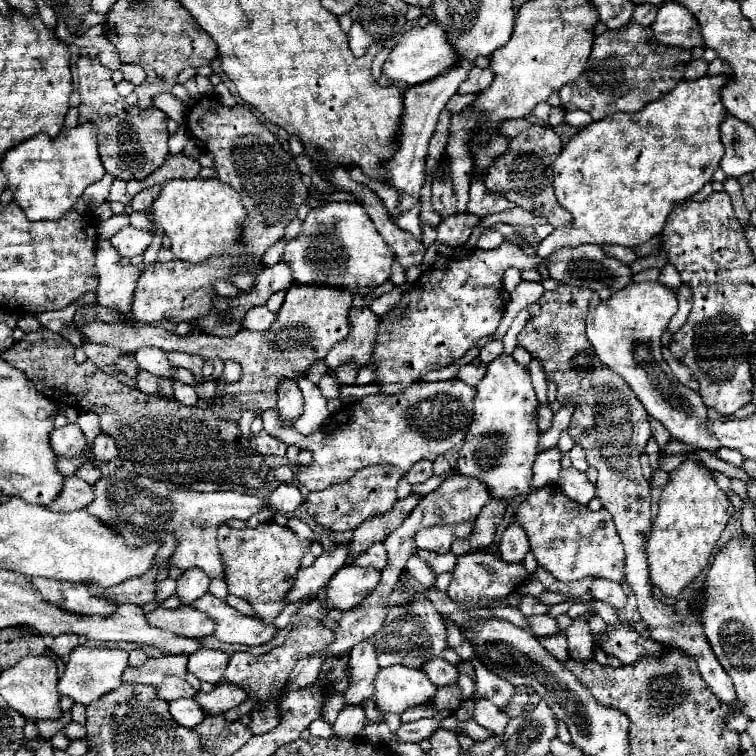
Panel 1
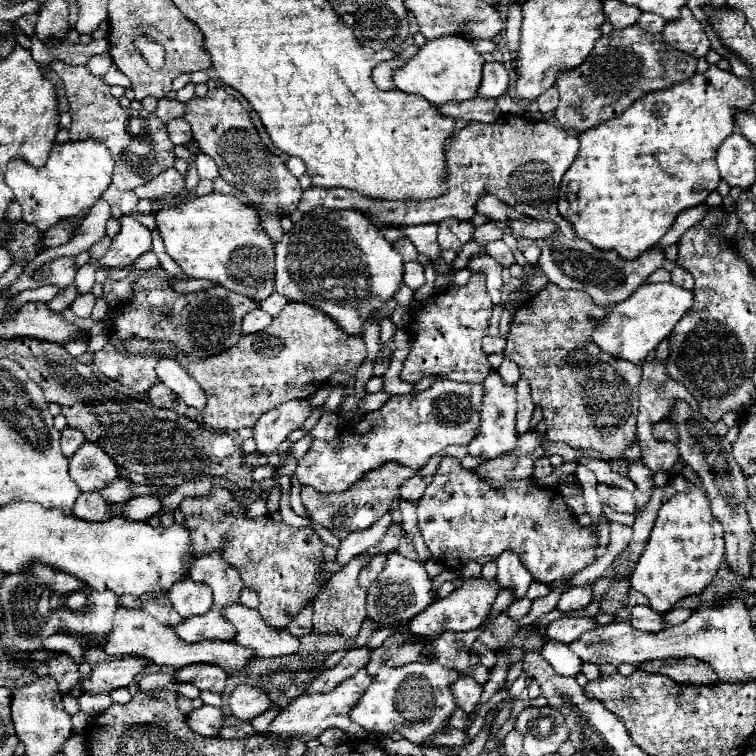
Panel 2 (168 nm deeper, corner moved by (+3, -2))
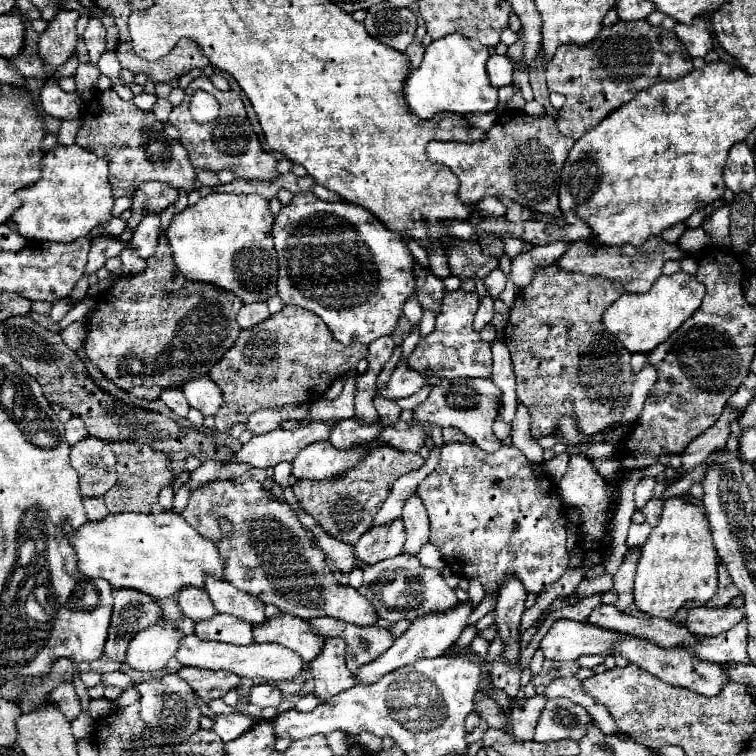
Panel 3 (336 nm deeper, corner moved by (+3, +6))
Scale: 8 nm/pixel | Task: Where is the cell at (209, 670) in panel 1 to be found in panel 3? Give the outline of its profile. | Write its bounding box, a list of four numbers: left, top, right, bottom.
[179,668,241,702]

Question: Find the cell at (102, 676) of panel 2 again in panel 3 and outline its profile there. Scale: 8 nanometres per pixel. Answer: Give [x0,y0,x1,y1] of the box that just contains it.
[127,624,183,672]

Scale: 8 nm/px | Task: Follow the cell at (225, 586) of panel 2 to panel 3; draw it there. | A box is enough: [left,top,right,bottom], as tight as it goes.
[205,578,267,624]

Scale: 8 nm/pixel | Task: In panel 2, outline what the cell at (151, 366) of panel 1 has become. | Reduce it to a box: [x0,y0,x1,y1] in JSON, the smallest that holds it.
[155,358,205,410]

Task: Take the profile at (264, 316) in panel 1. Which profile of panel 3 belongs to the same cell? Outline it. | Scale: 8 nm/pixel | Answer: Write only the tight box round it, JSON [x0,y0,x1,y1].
[237,304,269,328]

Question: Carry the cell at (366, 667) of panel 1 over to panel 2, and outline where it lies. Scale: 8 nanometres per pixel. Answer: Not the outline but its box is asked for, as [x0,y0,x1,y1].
[267,668,373,742]

